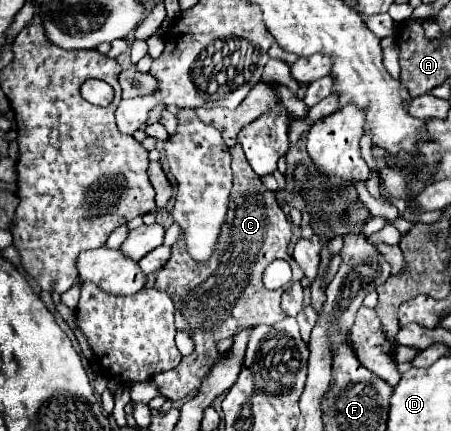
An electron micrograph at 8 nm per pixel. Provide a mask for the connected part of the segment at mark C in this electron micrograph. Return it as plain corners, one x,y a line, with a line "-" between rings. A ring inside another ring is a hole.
239,143
231,147
231,157
231,207
219,235
219,249
207,265
197,265
187,255
185,243
179,237
179,241
171,249
167,265
157,273
155,279
155,289
163,289
175,301
177,325
181,325
183,331
191,333
195,341
193,353
183,357
175,369
167,373
157,373
153,377
161,395
165,397
189,397
199,391
199,385
207,379
211,367
225,357
225,353
217,349
221,333
239,333
239,329
253,327
251,321
265,321
267,325
271,325
287,317
279,307
281,295
287,287
269,291
261,281
261,275
271,261
289,261
293,267
293,281
301,281
304,277
293,257
287,253
287,245
291,239
291,223
279,209
273,191
269,191
247,165
245,153

